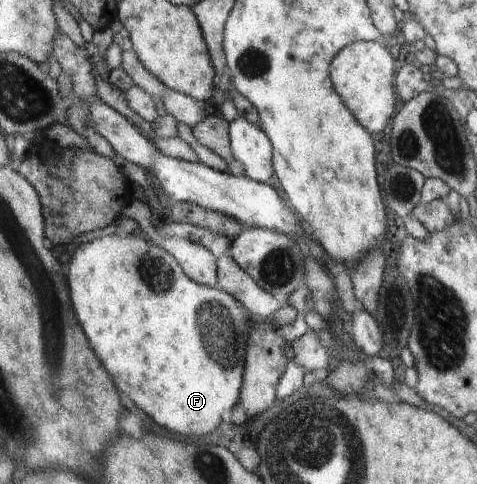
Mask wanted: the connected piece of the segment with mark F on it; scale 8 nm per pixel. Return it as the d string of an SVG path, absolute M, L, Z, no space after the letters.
M106 236L100 240L92 240L88 244L82 244L70 262L68 282L72 282L72 302L76 302L76 314L80 314L80 324L84 330L88 330L88 338L92 338L92 350L100 354L100 360L108 370L112 370L112 378L116 378L116 386L120 386L120 392L124 392L138 408L142 408L156 424L164 426L170 432L186 434L204 438L212 434L220 426L222 412L230 412L234 404L238 402L240 388L242 388L242 374L245 368L245 355L248 354L249 333L253 322L251 312L231 294L222 289L213 289L194 282L179 265L179 261L165 251L163 247L148 244L140 236L132 238L118 238L118 236Z

